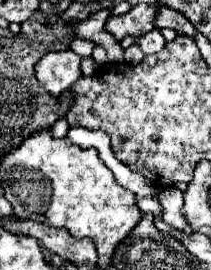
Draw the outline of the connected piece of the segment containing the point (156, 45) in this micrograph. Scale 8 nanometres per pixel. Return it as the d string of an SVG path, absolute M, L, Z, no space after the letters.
M154 29L154 31L146 33L146 35L142 35L142 39L138 39L138 45L142 47L144 55L152 55L152 53L162 51L164 43L166 43L166 41L164 41L164 37L160 35L160 31L158 31L158 29Z

